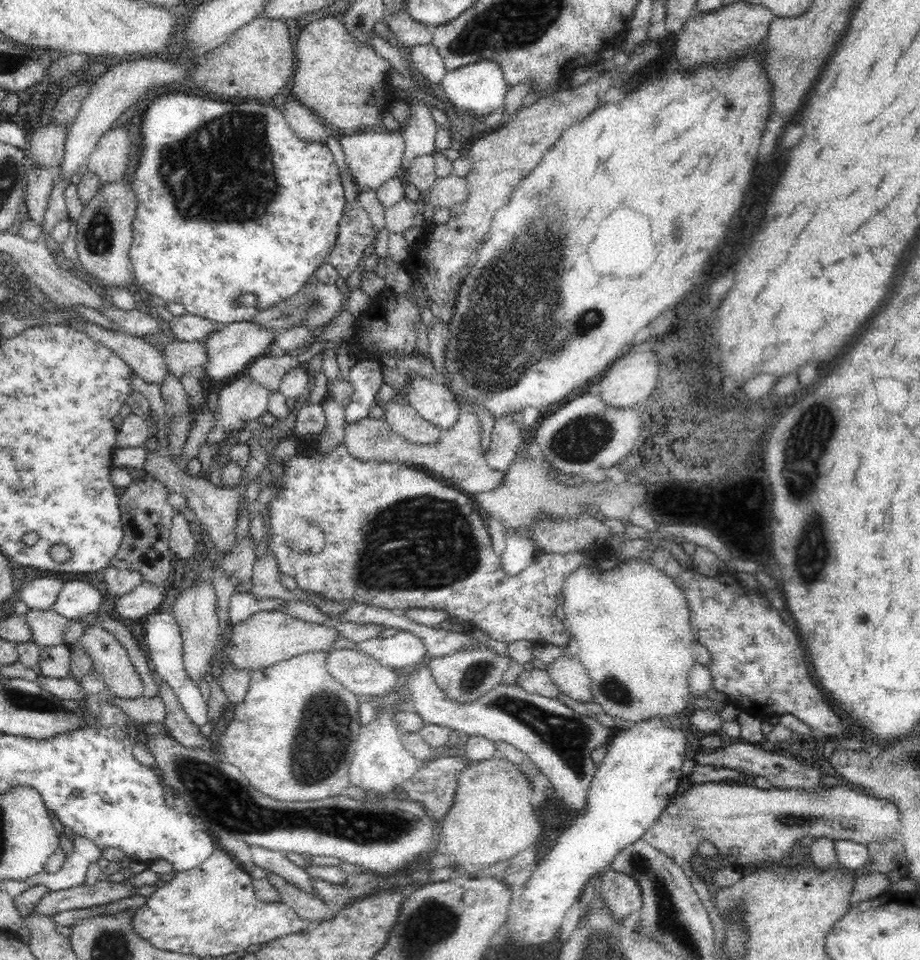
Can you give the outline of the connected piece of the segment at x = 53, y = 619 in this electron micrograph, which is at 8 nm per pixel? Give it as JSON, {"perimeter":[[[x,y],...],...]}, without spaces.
{"perimeter":[[[48,609],[29,610],[24,614],[26,625],[30,629],[32,642],[40,647],[51,647],[62,644],[62,630],[66,628],[68,619],[58,615],[56,611]]]}

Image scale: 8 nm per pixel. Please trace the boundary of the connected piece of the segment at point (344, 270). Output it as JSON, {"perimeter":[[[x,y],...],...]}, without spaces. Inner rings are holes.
{"perimeter":[[[360,205],[346,207],[338,222],[335,244],[328,252],[329,263],[336,268],[341,281],[348,279],[358,268],[362,252],[372,242],[374,233],[368,211]]]}

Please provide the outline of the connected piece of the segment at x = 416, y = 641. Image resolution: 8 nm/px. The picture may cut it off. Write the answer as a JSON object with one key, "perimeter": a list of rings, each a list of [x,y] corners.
{"perimeter":[[[402,630],[384,640],[374,637],[359,642],[355,648],[369,654],[382,666],[399,672],[406,671],[408,666],[418,665],[427,658],[424,641],[414,633]]]}

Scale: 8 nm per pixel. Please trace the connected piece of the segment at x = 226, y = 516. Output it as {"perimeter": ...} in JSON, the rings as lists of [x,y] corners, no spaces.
{"perimeter":[[[160,452],[157,454],[151,454],[150,458],[144,465],[144,470],[149,473],[156,481],[160,481],[168,494],[182,495],[186,499],[186,506],[193,510],[196,521],[204,527],[207,532],[208,538],[213,542],[214,546],[224,552],[229,553],[233,547],[234,535],[236,530],[236,508],[238,508],[238,501],[245,492],[244,485],[238,484],[232,489],[220,489],[216,485],[210,483],[207,479],[198,479],[198,477],[192,477],[186,473],[180,465],[172,460],[168,460],[168,457],[162,457]]]}

